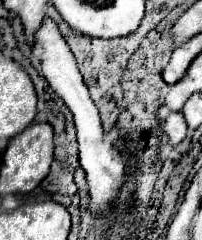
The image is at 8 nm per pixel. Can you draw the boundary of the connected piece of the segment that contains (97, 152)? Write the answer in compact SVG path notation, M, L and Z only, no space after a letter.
M46 20L46 24L40 28L38 32L38 40L32 46L36 50L36 54L42 60L42 74L48 80L48 84L52 86L52 90L66 102L66 106L70 108L70 112L74 114L74 124L76 124L76 132L78 132L78 144L80 144L80 164L86 172L86 180L88 180L88 188L90 188L90 202L92 202L92 214L94 216L104 216L112 202L118 198L122 182L124 182L124 160L120 156L120 152L114 148L114 144L110 144L108 140L104 140L104 128L98 116L98 108L94 106L90 92L82 80L82 74L78 72L74 54L70 52L66 40L62 38L58 26L54 20Z

